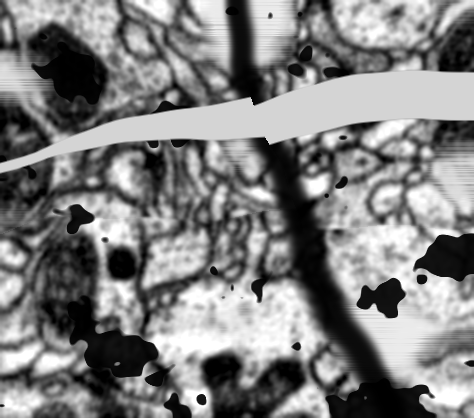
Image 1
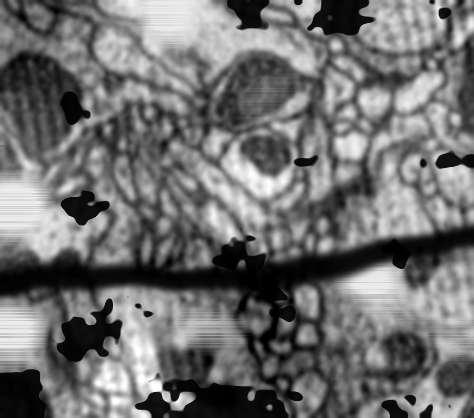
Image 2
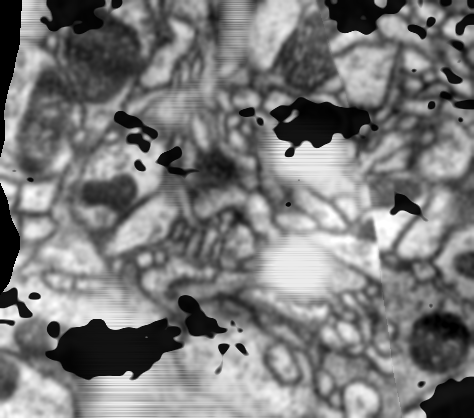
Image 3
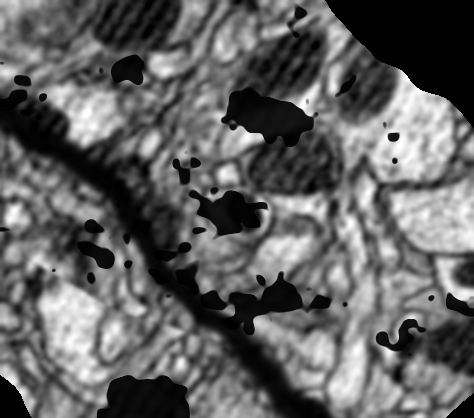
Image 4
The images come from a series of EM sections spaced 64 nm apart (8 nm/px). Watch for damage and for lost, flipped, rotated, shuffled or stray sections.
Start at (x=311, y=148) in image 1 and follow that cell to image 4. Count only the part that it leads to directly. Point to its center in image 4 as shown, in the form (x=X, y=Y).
(x=336, y=278)

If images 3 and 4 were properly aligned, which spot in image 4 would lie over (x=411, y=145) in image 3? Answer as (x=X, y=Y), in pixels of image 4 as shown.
(x=263, y=336)

